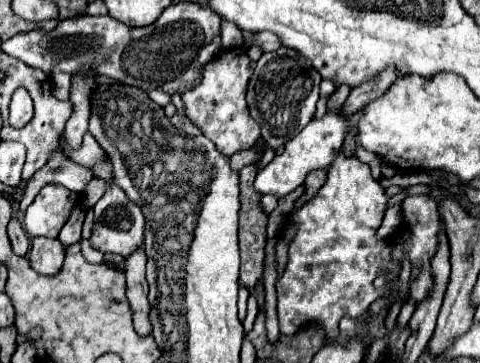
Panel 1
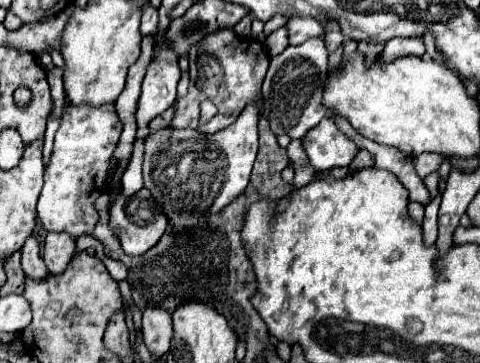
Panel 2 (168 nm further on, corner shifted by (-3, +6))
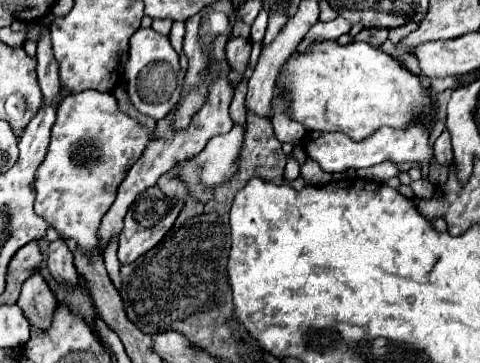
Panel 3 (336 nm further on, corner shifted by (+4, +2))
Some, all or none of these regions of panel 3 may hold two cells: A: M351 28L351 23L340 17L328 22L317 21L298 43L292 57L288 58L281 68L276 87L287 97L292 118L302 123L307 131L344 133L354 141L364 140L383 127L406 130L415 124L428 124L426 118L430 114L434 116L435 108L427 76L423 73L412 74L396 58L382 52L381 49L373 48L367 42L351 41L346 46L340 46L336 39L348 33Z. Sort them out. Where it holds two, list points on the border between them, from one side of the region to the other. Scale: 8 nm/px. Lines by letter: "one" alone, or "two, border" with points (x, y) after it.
A: two, border (335, 41), (332, 39), (324, 40), (310, 45), (303, 52), (296, 51)

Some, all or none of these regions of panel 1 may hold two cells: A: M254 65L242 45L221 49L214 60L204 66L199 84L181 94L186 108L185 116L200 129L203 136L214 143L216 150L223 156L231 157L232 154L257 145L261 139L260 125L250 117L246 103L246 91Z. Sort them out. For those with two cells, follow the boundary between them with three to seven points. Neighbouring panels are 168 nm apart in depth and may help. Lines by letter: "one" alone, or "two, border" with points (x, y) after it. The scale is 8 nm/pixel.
A: one

